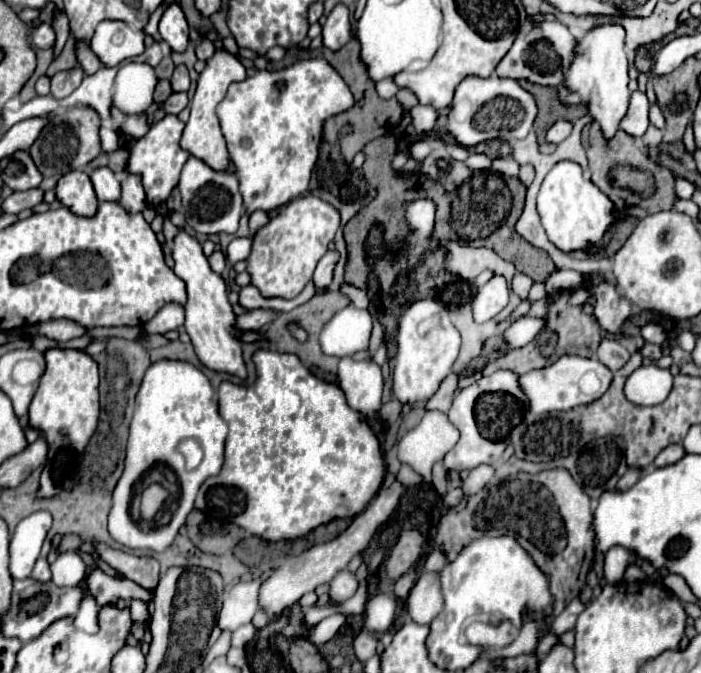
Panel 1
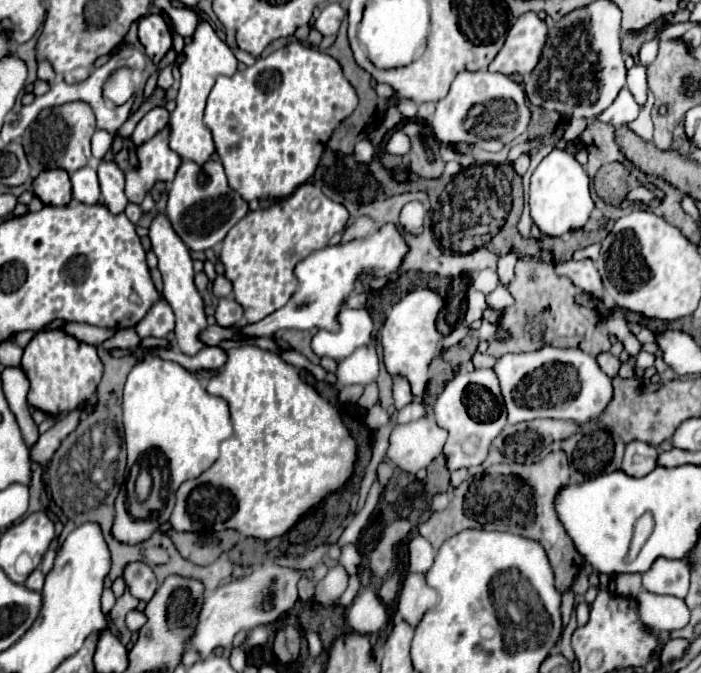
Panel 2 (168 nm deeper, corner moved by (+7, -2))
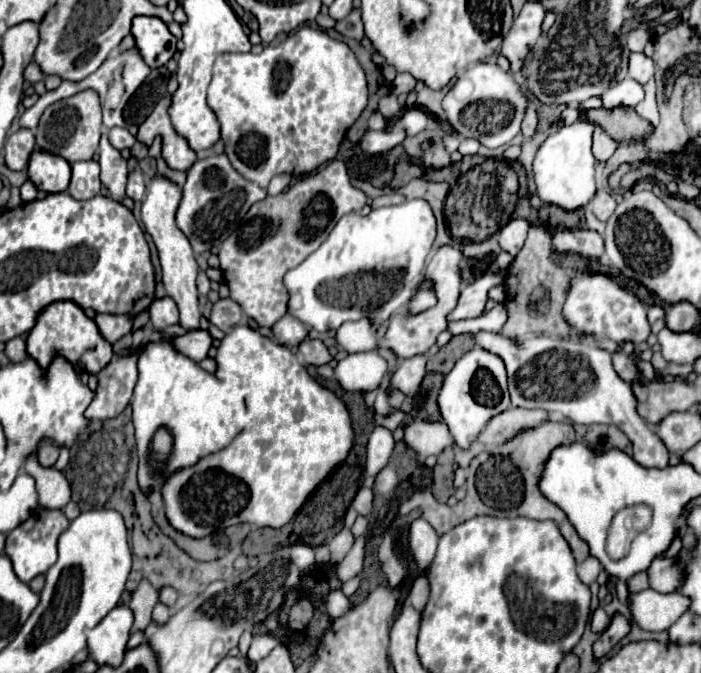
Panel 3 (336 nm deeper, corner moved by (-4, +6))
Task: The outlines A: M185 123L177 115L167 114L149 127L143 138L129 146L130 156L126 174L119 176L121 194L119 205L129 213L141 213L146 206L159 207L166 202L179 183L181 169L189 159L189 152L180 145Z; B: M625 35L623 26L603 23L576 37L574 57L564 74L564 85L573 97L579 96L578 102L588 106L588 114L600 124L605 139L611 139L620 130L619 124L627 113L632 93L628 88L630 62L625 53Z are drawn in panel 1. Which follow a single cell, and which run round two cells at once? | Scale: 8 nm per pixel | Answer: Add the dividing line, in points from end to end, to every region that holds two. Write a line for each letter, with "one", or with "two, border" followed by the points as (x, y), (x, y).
A: two, border (126, 173), (135, 173), (140, 178), (147, 205)
B: one

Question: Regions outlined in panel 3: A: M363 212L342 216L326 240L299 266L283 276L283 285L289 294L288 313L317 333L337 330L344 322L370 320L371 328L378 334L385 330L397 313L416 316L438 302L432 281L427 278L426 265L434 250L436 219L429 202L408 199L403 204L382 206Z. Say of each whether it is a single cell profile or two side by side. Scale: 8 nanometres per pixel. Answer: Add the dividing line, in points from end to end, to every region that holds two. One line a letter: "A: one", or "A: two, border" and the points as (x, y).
A: one

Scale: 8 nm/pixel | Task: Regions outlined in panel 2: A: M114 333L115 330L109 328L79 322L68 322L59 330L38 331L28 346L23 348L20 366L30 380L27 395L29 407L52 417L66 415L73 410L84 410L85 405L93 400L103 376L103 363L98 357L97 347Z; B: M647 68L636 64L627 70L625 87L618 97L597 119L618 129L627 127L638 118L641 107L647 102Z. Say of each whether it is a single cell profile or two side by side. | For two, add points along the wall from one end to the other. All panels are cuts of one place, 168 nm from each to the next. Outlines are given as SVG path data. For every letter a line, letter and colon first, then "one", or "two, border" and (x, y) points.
A: two, border (63, 329), (65, 333), (72, 335), (79, 341), (93, 344), (96, 347)
B: two, border (624, 87), (631, 93), (640, 107)

